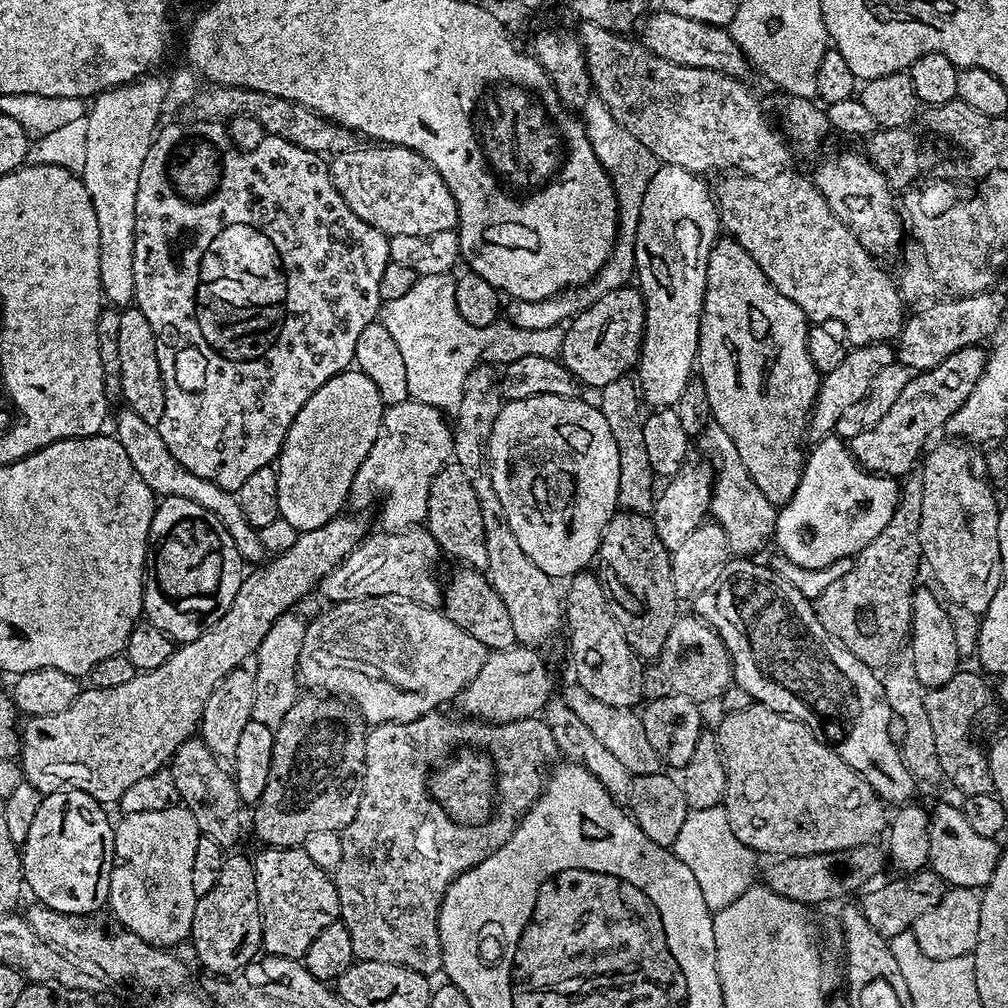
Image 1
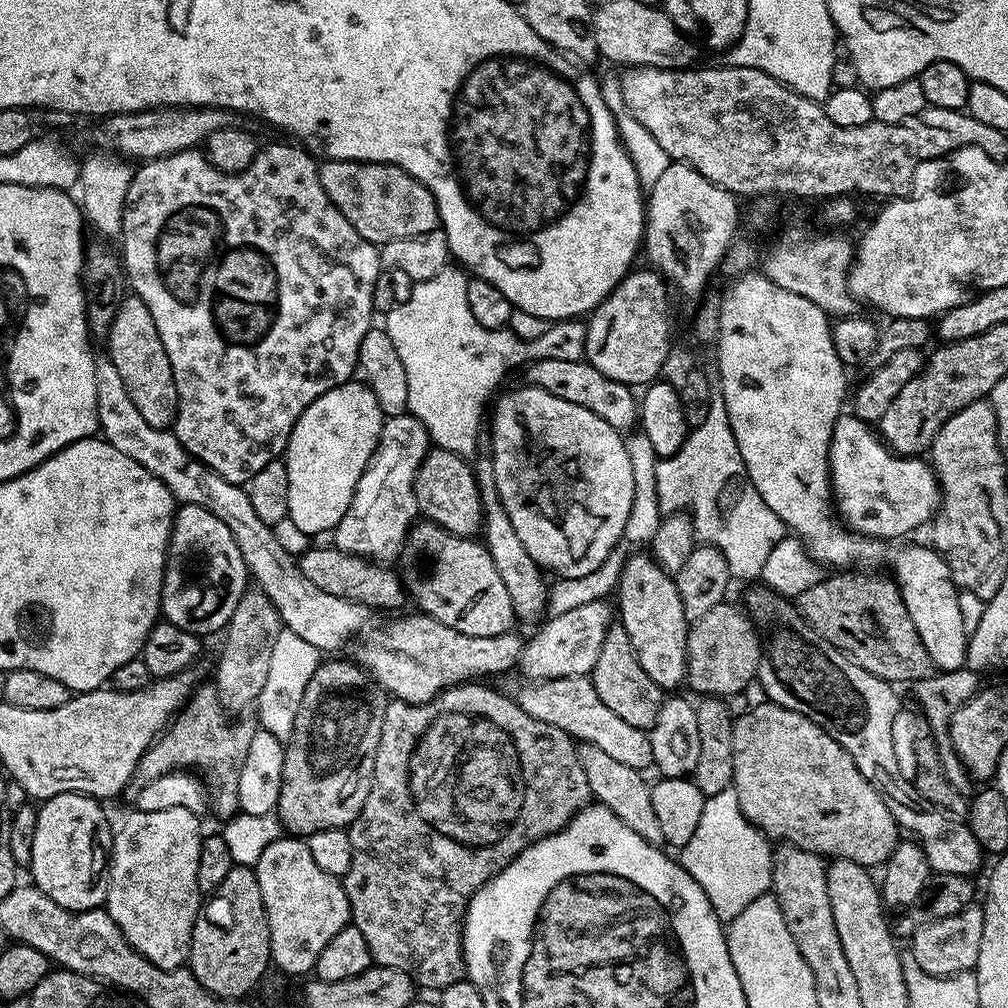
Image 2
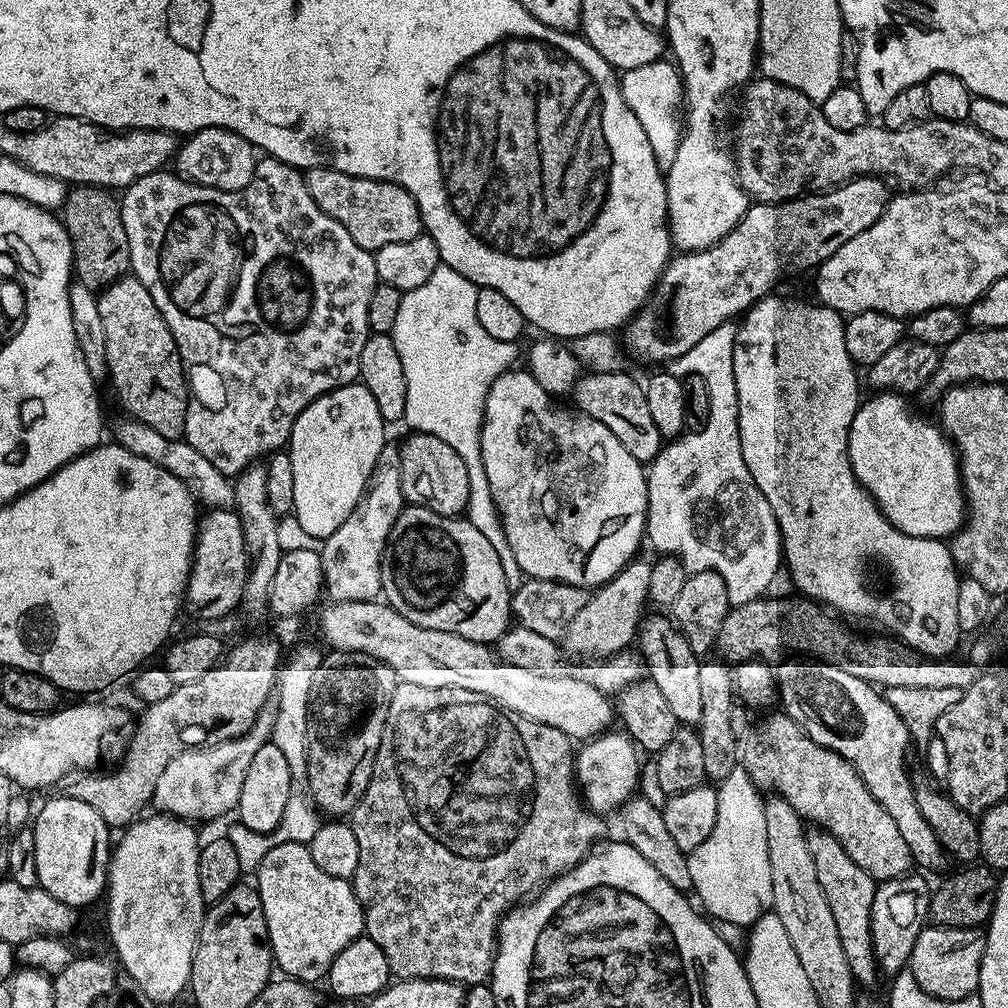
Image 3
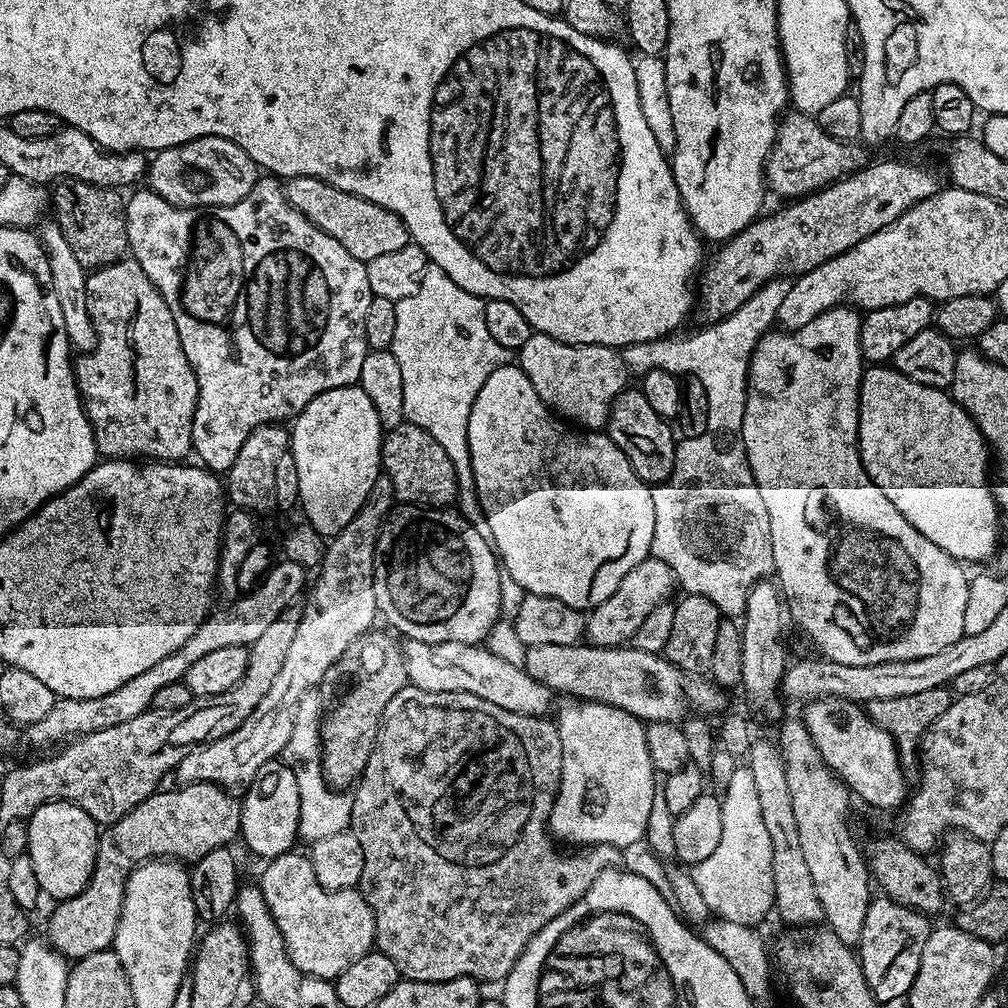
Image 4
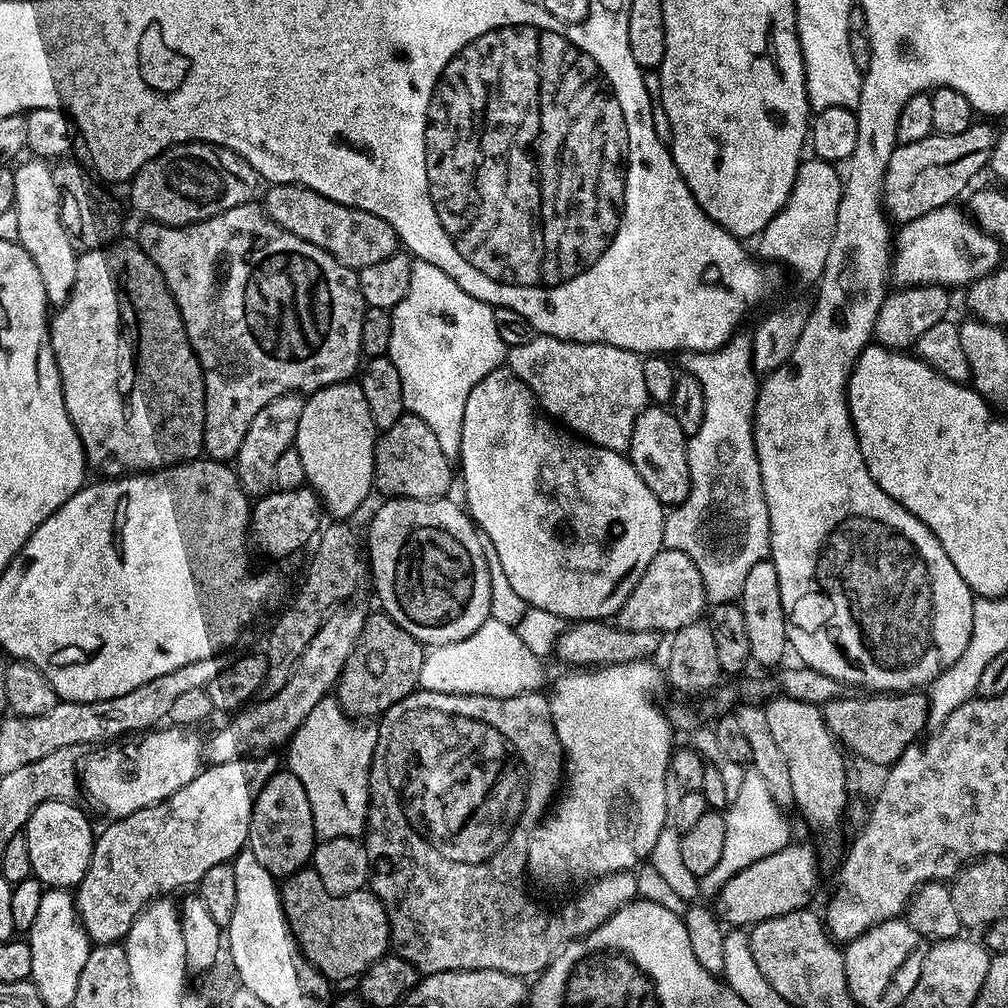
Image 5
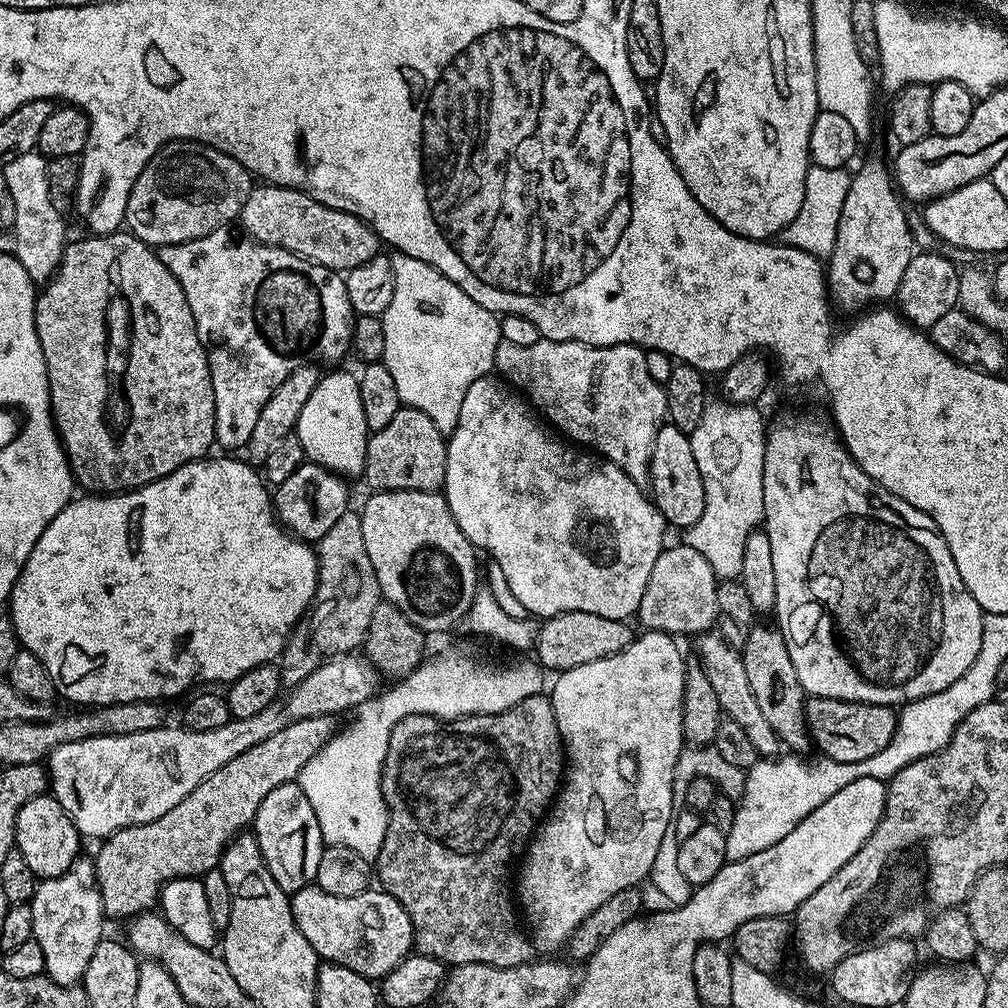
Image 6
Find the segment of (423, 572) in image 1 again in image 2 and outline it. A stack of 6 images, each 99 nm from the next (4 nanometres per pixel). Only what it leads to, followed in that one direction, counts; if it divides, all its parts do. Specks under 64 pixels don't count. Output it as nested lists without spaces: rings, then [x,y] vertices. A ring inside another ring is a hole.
[[[311,547],[308,551],[301,553],[298,563],[300,570],[306,578],[313,582],[314,586],[318,586],[320,590],[324,590],[328,594],[335,597],[346,598],[355,604],[363,604],[365,600],[373,609],[376,608],[396,608],[400,604],[400,592],[402,596],[402,580],[395,571],[387,572],[387,567],[372,566],[365,562],[363,557],[353,556],[337,550],[335,547],[328,548]],[[365,564],[365,565],[364,565]],[[364,584],[368,584],[368,598],[364,597]]]

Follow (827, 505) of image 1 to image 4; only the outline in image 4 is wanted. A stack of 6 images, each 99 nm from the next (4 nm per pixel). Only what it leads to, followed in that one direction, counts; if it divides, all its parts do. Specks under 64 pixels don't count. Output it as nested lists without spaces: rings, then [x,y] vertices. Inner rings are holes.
[[[868,366],[864,369],[864,375],[860,378],[860,460],[864,463],[864,469],[869,480],[873,482],[885,482],[884,480],[900,480],[900,496],[898,503],[902,518],[914,526],[934,546],[946,550],[956,560],[969,562],[968,560],[988,560],[996,552],[996,539],[1000,536],[1000,516],[998,511],[998,501],[991,487],[987,488],[984,483],[988,480],[988,460],[990,464],[990,449],[988,443],[984,441],[984,436],[978,430],[978,426],[972,421],[972,416],[943,388],[934,386],[922,386],[922,382],[914,382],[914,378],[906,378],[891,366]]]

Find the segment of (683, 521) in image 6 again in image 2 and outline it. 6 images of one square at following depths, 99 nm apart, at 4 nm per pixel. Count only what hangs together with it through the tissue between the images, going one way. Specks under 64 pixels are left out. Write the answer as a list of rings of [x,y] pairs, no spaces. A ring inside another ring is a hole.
[[[542,358],[531,361],[523,372],[525,385],[546,390],[550,394],[554,394],[554,398],[566,398],[566,402],[586,406],[586,410],[598,414],[598,418],[602,418],[621,434],[627,433],[627,428],[632,430],[637,427],[637,393],[632,393],[635,391],[627,384],[614,382],[614,378],[606,378],[606,374],[598,374],[598,370],[594,370],[594,366],[590,366],[587,362],[580,360],[562,362],[559,358]]]

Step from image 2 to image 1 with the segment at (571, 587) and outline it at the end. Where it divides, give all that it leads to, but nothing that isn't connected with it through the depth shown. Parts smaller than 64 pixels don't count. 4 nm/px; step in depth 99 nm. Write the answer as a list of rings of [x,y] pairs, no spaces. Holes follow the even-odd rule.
[[[621,378],[608,383],[600,390],[602,402],[598,407],[603,417],[610,426],[611,434],[614,436],[615,445],[618,446],[619,456],[619,507],[629,512],[640,515],[651,513],[655,504],[656,489],[654,482],[656,475],[649,462],[647,448],[644,444],[642,426],[642,402],[637,383],[630,378]]]

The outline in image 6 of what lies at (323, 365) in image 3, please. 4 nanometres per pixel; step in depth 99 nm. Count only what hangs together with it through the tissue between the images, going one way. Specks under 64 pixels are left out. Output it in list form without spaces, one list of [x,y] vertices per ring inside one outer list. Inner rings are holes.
[[[225,226],[206,234],[202,238],[194,238],[190,242],[181,244],[165,244],[159,249],[158,255],[162,266],[178,278],[178,286],[182,286],[182,294],[186,294],[186,302],[190,302],[190,314],[194,314],[194,322],[198,330],[198,338],[202,346],[208,351],[208,365],[210,366],[210,378],[214,386],[214,434],[216,444],[224,448],[247,449],[250,442],[250,434],[254,434],[254,425],[258,423],[258,414],[262,414],[262,406],[266,406],[266,401],[270,399],[270,394],[294,374],[294,370],[305,366],[315,365],[316,360],[325,360],[332,364],[335,360],[340,360],[344,355],[349,355],[352,347],[352,326],[354,323],[354,313],[347,293],[347,282],[345,277],[339,272],[331,272],[326,266],[307,260],[304,256],[294,254],[285,248],[270,246],[269,244],[259,244],[258,241],[249,238],[247,235],[239,234],[235,236],[231,227]]]

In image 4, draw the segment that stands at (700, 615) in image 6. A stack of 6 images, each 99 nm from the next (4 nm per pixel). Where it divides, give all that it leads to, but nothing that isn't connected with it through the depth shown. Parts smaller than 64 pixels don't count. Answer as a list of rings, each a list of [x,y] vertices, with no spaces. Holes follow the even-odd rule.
[[[653,558],[638,562],[638,566],[634,566],[634,570],[626,574],[626,578],[622,578],[614,594],[610,594],[610,598],[606,598],[602,606],[593,608],[587,613],[587,624],[583,633],[587,643],[599,648],[619,648],[627,645],[634,638],[634,634],[638,634],[638,626],[642,626],[646,614],[650,614],[654,606],[669,599],[673,595],[672,588],[676,587],[676,576],[666,562]]]

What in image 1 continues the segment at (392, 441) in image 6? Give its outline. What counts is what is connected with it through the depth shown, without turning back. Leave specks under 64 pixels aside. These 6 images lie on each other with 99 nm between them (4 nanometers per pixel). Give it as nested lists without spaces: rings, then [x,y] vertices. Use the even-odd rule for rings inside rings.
[[[450,462],[434,478],[426,527],[441,553],[448,554],[452,548],[453,554],[461,556],[464,562],[483,561],[486,538],[482,530],[482,510],[478,508],[478,494],[474,494],[474,486],[470,486],[470,478],[466,478],[466,470],[462,470],[462,466]]]

